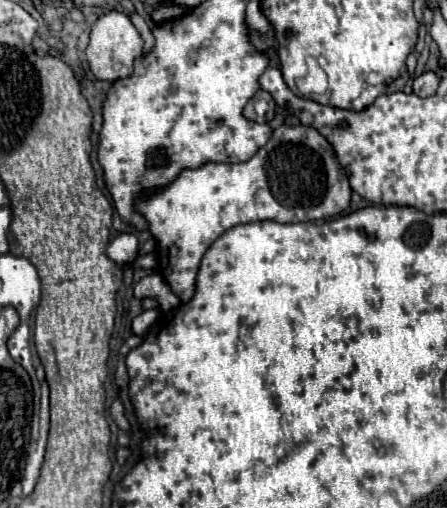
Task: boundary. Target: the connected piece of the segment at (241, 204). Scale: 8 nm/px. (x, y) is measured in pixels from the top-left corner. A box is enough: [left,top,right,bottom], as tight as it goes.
[138,126,350,302]

